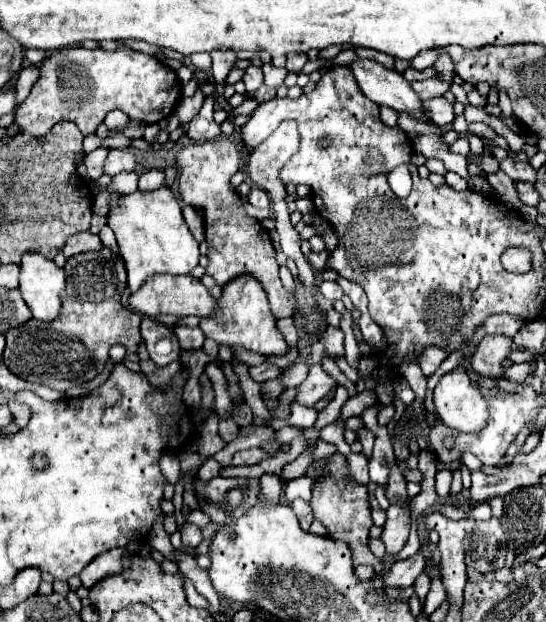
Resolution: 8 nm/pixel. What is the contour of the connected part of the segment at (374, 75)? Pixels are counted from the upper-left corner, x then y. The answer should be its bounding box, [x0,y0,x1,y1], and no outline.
[347,57,427,121]

